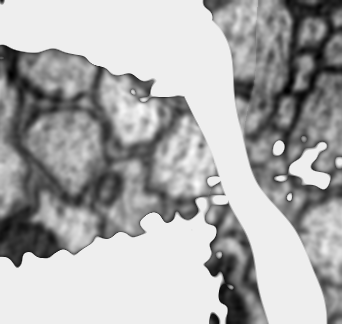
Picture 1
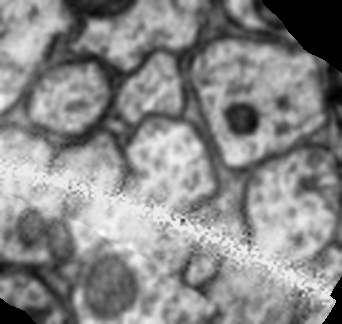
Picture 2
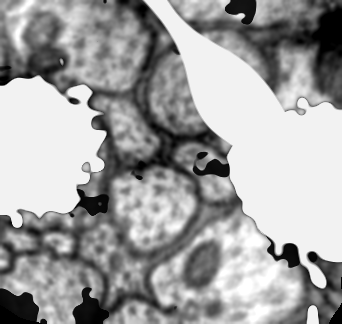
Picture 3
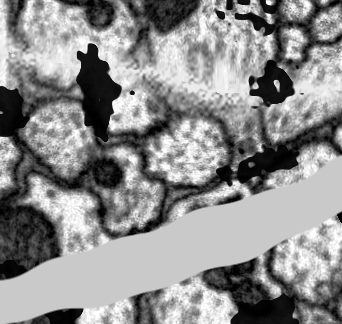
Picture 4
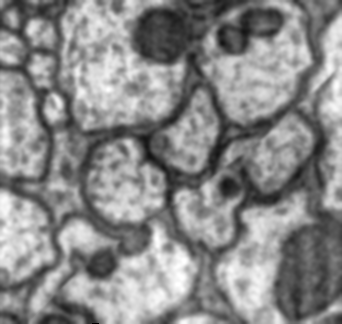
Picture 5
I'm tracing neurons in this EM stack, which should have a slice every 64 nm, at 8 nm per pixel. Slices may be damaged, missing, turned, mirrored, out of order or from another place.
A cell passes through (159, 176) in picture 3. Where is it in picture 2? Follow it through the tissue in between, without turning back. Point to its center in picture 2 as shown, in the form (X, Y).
(169, 164)

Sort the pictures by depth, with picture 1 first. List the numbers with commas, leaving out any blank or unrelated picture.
1, 4, 5, 3, 2

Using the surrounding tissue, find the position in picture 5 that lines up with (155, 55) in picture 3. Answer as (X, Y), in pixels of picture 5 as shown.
(263, 127)

